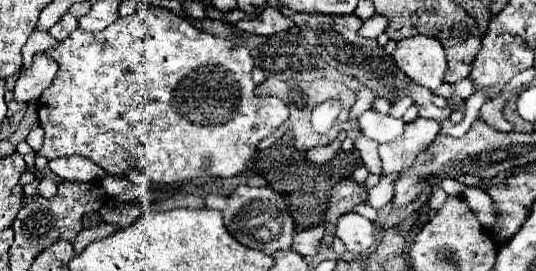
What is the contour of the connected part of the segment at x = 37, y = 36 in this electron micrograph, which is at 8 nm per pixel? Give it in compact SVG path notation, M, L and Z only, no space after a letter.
M35 30L35 32L29 36L29 40L27 40L25 48L23 48L23 66L25 66L25 70L31 66L29 62L33 62L33 52L45 52L45 50L57 46L57 44L59 44L59 42L57 42L49 32L37 32L37 30Z

